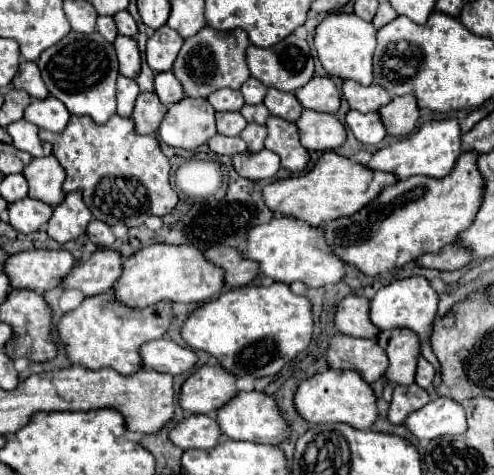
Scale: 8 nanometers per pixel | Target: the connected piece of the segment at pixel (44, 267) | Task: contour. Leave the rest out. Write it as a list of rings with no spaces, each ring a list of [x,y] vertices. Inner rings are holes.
[[[20,251],[6,259],[4,273],[10,279],[12,289],[48,291],[62,283],[62,279],[74,267],[70,251]]]

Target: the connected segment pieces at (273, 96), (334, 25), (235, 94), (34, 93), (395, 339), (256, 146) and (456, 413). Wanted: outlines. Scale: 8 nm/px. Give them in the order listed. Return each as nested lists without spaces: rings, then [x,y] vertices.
[[[268,89],[264,97],[264,105],[270,109],[272,115],[282,117],[286,121],[296,121],[302,113],[302,105],[298,103],[294,93],[278,91],[278,89]]]
[[[330,13],[320,21],[314,35],[314,47],[318,51],[318,59],[322,67],[340,79],[352,79],[360,85],[370,85],[374,79],[372,73],[372,53],[376,47],[376,29],[372,23],[360,19],[358,15],[346,13]]]
[[[222,89],[222,91],[214,91],[208,95],[210,105],[216,111],[240,111],[244,105],[244,97],[240,91],[232,91],[232,89]]]
[[[30,61],[20,63],[20,71],[14,77],[12,87],[28,91],[32,99],[46,99],[48,97],[48,89],[40,77],[40,69],[36,63],[30,63]]]
[[[408,329],[382,331],[378,335],[378,345],[386,351],[388,369],[386,379],[392,385],[412,385],[416,373],[416,361],[420,355],[418,337]]]
[[[248,123],[240,137],[246,141],[248,151],[262,151],[264,149],[264,139],[266,139],[266,125],[258,123]]]
[[[436,397],[406,417],[404,425],[420,441],[430,441],[440,435],[462,435],[466,433],[466,411],[448,397]]]

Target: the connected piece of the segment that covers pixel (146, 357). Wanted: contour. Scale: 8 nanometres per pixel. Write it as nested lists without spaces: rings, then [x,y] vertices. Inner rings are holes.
[[[154,339],[140,347],[140,359],[146,369],[180,375],[190,371],[198,357],[192,349],[180,347],[170,339]]]

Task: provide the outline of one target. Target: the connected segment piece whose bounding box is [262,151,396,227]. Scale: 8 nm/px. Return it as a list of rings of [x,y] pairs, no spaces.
[[[334,151],[324,153],[314,169],[310,169],[304,175],[278,179],[264,187],[264,203],[270,211],[282,213],[286,217],[300,219],[308,225],[318,227],[320,223],[332,221],[334,217],[346,217],[350,213],[356,213],[362,209],[362,205],[368,205],[384,187],[396,183],[396,177],[390,177],[388,173],[370,171],[364,165],[354,163],[352,159],[346,159]]]

